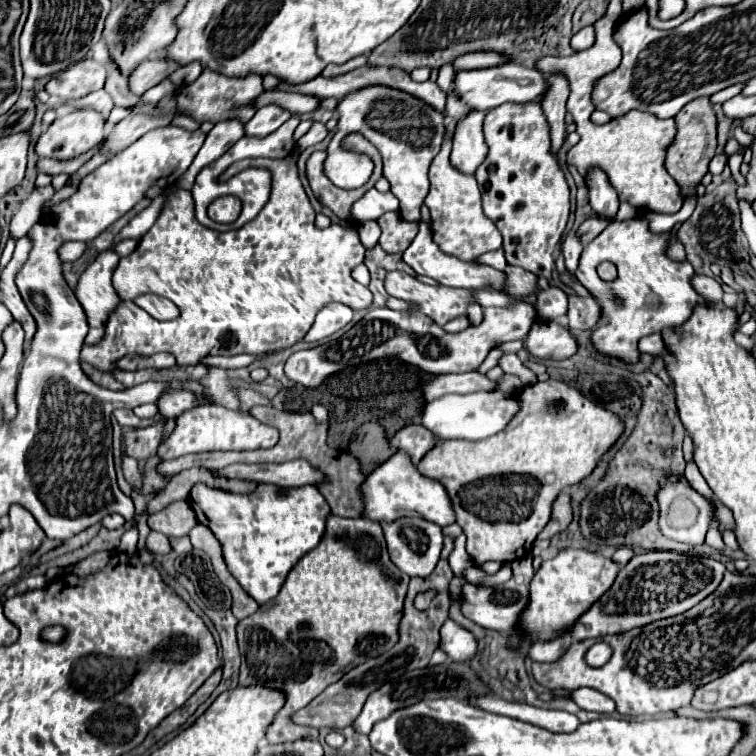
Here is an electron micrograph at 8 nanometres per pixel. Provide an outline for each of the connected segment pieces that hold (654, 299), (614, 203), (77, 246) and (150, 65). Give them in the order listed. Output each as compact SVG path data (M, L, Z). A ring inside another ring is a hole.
M628 219L612 221L604 233L584 247L576 279L598 301L602 309L600 321L606 321L606 325L598 325L590 335L592 347L598 353L634 365L640 361L640 337L666 327L680 327L692 315L698 303L698 295L690 287L694 269L688 261L676 263L664 255L668 237L668 233L650 233L644 219ZM602 261L612 261L618 267L618 277L614 281L602 281L598 277L596 267ZM616 299L620 299L620 303Z
M602 171L588 173L588 191L590 191L590 205L596 215L602 215L602 217L616 215L620 201Z
M66 241L66 243L60 245L58 255L60 255L62 261L74 261L84 253L84 249L86 249L86 245L80 243L80 241Z
M166 59L144 61L128 75L128 91L132 95L142 95L146 89L154 87L156 83L166 79L176 69L178 69L178 65L172 61L166 61Z

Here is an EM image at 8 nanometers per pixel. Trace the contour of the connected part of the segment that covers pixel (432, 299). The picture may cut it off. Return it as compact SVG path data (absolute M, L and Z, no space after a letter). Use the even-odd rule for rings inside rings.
M390 271L384 279L384 287L392 297L418 303L422 313L440 327L460 315L466 315L466 309L476 301L470 289L426 285L404 271Z

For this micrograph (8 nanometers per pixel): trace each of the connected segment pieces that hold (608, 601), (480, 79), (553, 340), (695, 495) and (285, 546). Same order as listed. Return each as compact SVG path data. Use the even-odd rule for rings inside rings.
M650 551L634 555L632 561L628 561L620 569L614 585L592 605L588 613L580 617L580 621L568 635L562 635L556 641L532 645L528 649L528 657L538 663L556 663L556 659L560 659L562 653L576 641L624 633L634 627L644 627L656 619L666 619L684 613L716 591L724 571L726 567L720 561L688 553L680 555L674 551Z
M508 61L498 67L490 69L478 69L478 71L456 71L454 75L454 93L472 109L488 111L494 109L502 103L526 103L532 99L540 99L546 91L546 81L544 75L538 73L534 67L524 67L520 63Z
M536 319L524 339L524 349L538 359L568 359L576 353L576 341L566 327Z
M664 473L660 477L660 485L656 491L656 501L660 505L660 517L658 517L658 527L660 533L668 539L680 541L680 543L690 543L690 545L704 545L706 533L710 529L710 521L718 521L718 531L734 531L734 521L732 521L732 511L726 509L718 499L706 499L702 497L684 475L672 475Z
M199 483L196 484L189 495L189 503L194 510L197 521L206 525L216 539L222 545L222 555L228 571L232 577L242 585L242 589L258 603L264 605L270 599L274 599L288 575L288 571L296 565L296 561L314 549L324 533L326 515L330 513L330 507L326 499L320 495L320 491L314 485L302 485L296 489L288 489L286 495L278 495L276 485L258 485L254 493L250 495L236 495Z

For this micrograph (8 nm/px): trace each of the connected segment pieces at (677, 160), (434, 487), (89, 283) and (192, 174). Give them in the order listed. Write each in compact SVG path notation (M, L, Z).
M700 97L690 101L678 115L676 115L676 123L678 123L678 133L674 143L668 149L666 155L666 171L674 177L674 181L680 187L682 197L690 197L696 195L696 187L700 185L702 177L708 171L708 163L716 153L716 117L712 111L712 105L708 103L708 97Z
M396 451L388 461L384 461L370 475L366 475L360 485L360 495L364 497L362 517L368 517L376 523L396 521L400 517L422 517L440 527L446 527L456 519L446 489L438 481L420 475L418 469L410 463L408 455L402 451Z
M102 251L78 277L74 293L86 313L89 326L85 343L94 344L102 339L106 317L120 301L110 281L112 271L118 265L118 259L120 257L114 251Z
M232 119L232 121L216 123L214 129L206 135L204 145L198 151L196 159L192 161L192 165L188 167L188 171L178 179L178 187L190 191L195 183L198 171L204 165L216 161L220 155L224 155L240 137L244 137L244 125L240 121Z

